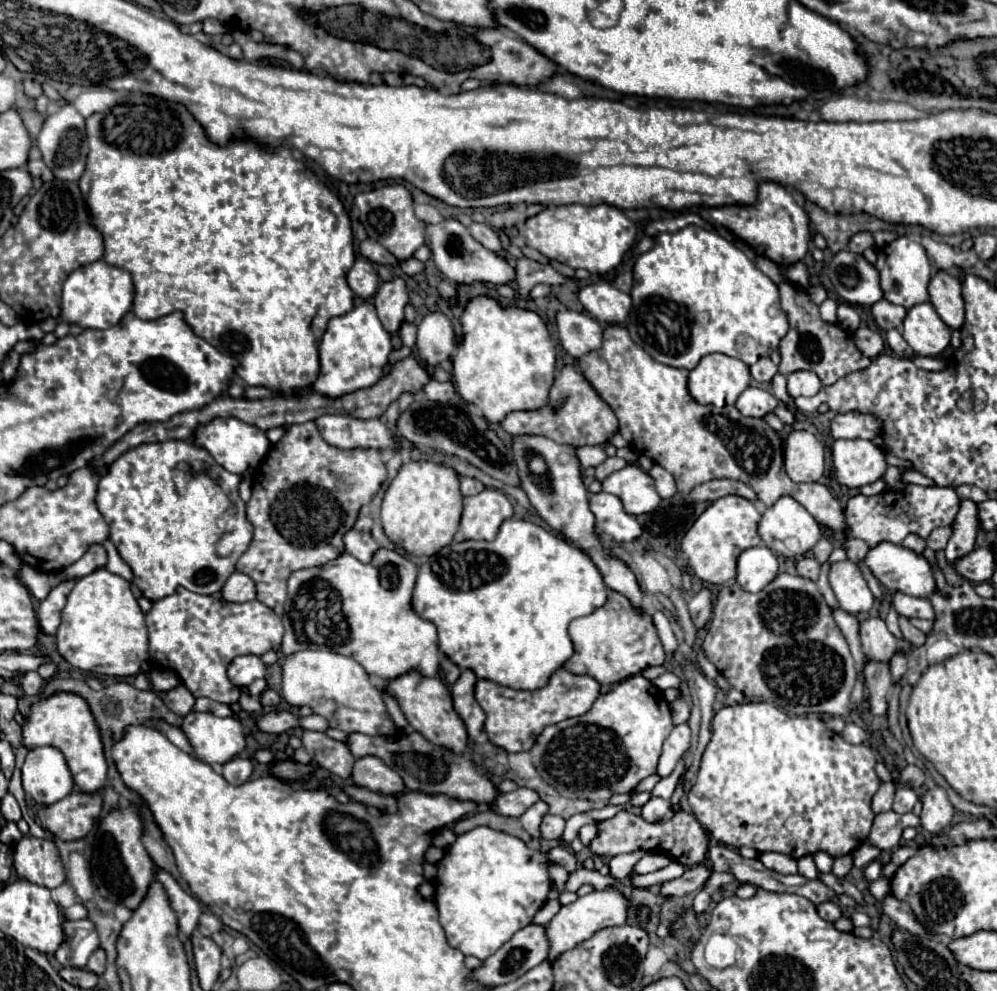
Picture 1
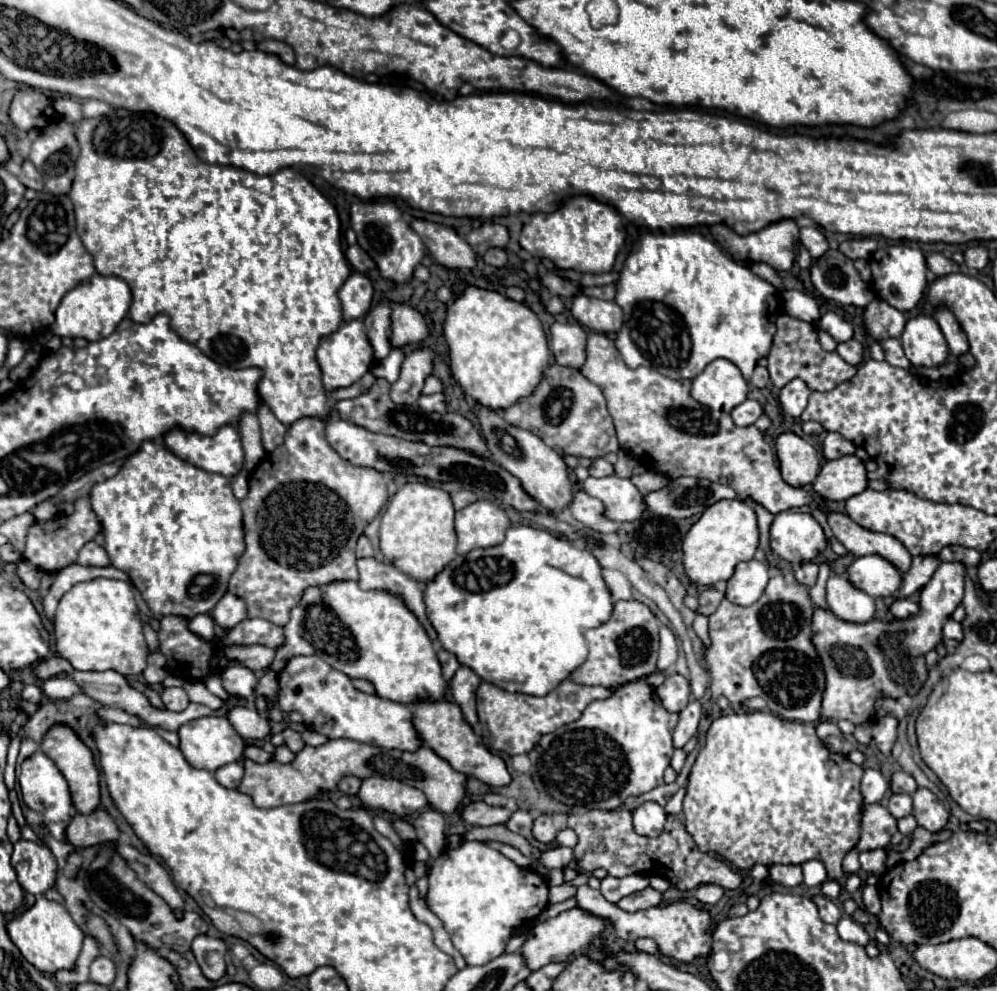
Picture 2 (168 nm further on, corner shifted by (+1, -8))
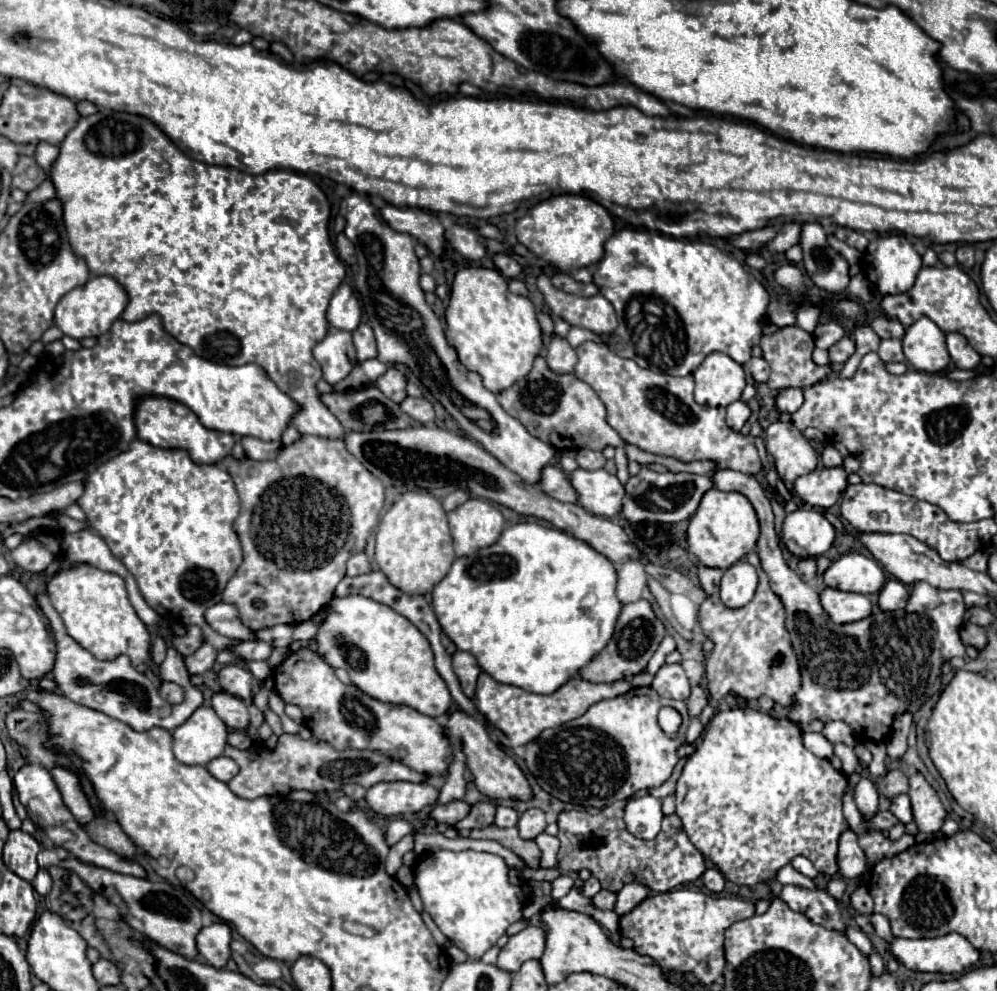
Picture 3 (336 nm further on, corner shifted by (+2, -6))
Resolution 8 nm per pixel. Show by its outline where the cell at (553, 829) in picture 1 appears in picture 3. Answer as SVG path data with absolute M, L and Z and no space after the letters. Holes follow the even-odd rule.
M529 808L527 812L523 812L523 816L519 818L519 834L521 838L533 840L535 836L539 836L541 832L545 832L547 828L547 820L545 820L545 812L539 808Z

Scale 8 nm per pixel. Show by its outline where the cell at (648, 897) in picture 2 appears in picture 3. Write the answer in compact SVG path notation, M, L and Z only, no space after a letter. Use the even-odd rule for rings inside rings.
M601 890L597 896L593 896L593 904L597 908L607 908L607 910L613 910L615 908L615 902L617 902L617 892L611 892L611 890Z

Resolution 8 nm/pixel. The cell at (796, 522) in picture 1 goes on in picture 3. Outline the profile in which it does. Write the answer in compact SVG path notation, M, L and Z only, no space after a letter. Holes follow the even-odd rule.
M799 508L785 516L781 540L797 558L817 558L831 548L835 540L835 528L821 512L813 508Z

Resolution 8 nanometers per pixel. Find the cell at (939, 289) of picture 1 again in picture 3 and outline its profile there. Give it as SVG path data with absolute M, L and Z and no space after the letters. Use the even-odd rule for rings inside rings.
M949 332L947 334L947 348L949 348L949 354L951 354L955 366L961 368L961 370L971 370L981 360L981 356L969 346L967 338L959 332Z

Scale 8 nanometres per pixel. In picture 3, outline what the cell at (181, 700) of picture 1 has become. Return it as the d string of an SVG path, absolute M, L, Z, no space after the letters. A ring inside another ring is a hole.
M163 682L163 686L159 688L159 694L163 700L167 700L169 704L181 704L183 702L183 688L179 684L173 682Z

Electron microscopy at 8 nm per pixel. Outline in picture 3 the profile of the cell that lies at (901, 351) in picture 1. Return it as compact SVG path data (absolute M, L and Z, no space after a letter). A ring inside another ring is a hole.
M889 338L889 340L881 340L879 352L883 362L905 362L903 350L901 350L901 340L897 338Z

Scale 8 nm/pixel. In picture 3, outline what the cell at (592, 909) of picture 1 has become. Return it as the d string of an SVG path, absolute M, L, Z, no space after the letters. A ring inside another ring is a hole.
M527 926L519 934L511 936L505 948L501 948L497 966L507 972L517 972L523 962L543 956L547 932L541 926Z

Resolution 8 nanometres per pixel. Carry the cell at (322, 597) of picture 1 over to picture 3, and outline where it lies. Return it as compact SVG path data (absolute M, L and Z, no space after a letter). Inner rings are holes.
M359 594L345 598L335 596L327 604L327 616L321 618L315 614L311 620L317 622L315 642L319 656L333 668L347 670L353 684L367 696L411 706L431 718L449 712L451 694L435 670L429 640L393 608Z

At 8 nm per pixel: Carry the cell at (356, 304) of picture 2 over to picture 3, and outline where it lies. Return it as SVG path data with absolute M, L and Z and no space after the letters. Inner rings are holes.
M341 284L333 294L327 310L327 320L337 330L353 332L361 322L361 306L349 284Z

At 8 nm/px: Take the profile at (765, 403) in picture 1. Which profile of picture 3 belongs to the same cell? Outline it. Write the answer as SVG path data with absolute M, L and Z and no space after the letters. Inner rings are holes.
M741 400L727 406L727 426L733 430L741 430L743 424L749 420L749 416L751 416L751 408Z

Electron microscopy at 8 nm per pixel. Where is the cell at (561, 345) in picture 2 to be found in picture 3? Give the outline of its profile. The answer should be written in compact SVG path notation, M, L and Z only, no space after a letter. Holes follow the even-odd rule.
M555 334L547 348L547 364L551 370L571 374L577 364L577 352L575 348L571 348L571 344L565 338Z

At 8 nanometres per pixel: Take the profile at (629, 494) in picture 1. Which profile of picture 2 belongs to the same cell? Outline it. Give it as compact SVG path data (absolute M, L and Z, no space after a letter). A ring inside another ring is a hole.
M588 476L582 482L586 494L602 500L604 516L614 522L632 522L638 520L644 512L644 500L638 488L628 478L618 476L604 476L594 478Z

